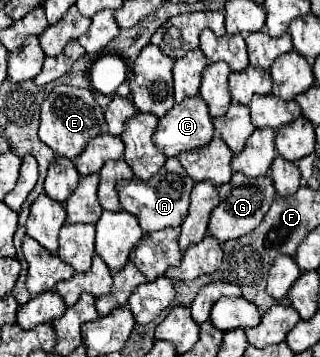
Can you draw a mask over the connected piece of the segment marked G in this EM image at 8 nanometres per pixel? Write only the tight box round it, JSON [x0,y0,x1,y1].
[208,173,276,241]

